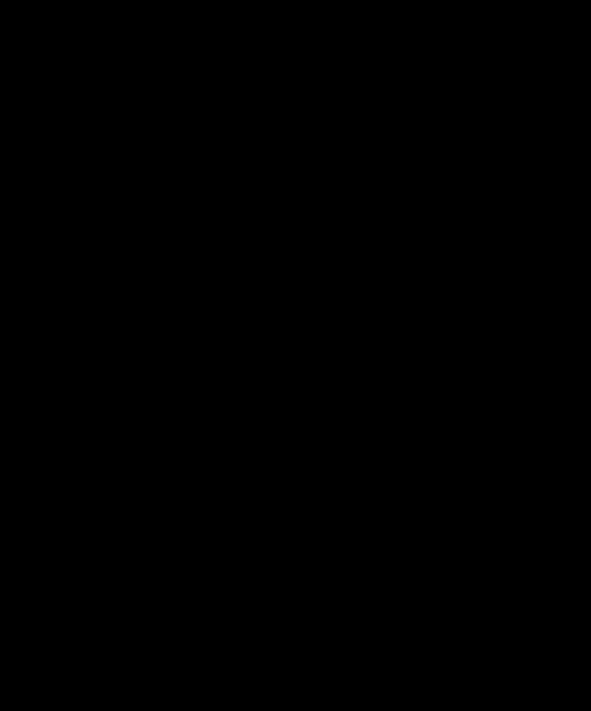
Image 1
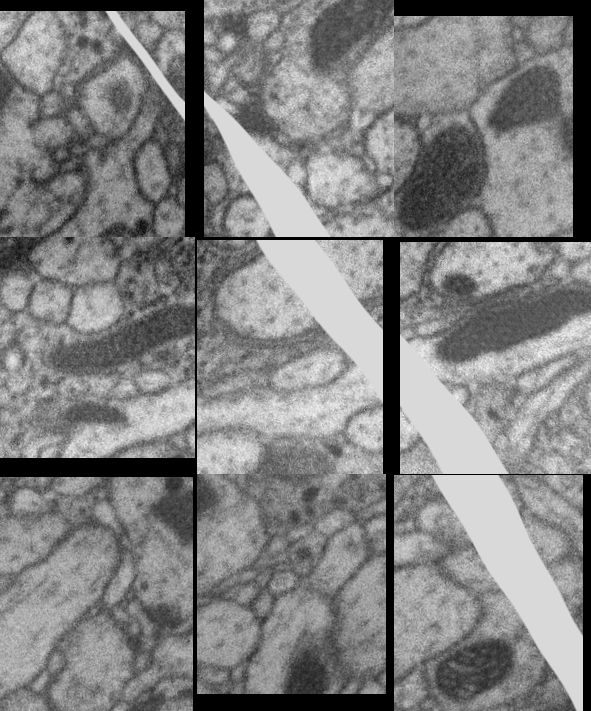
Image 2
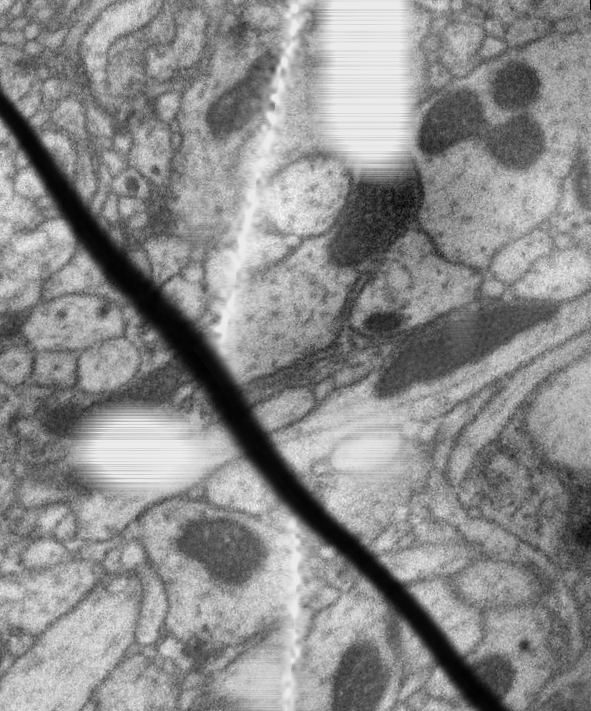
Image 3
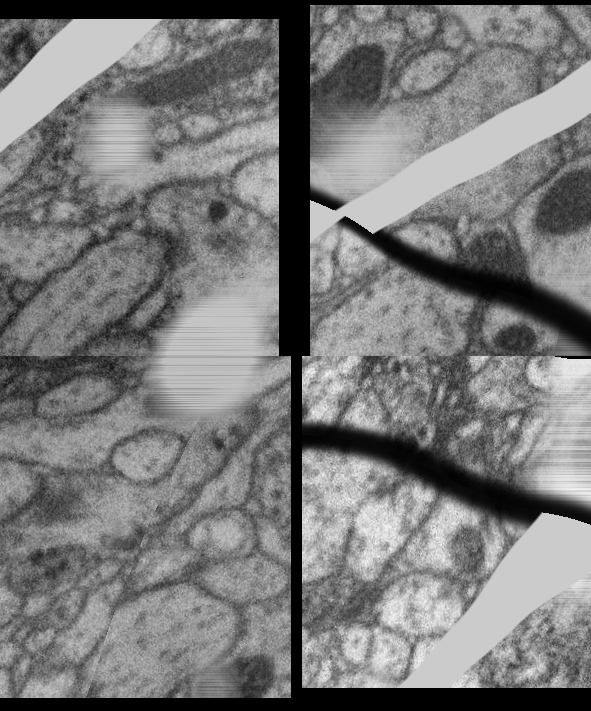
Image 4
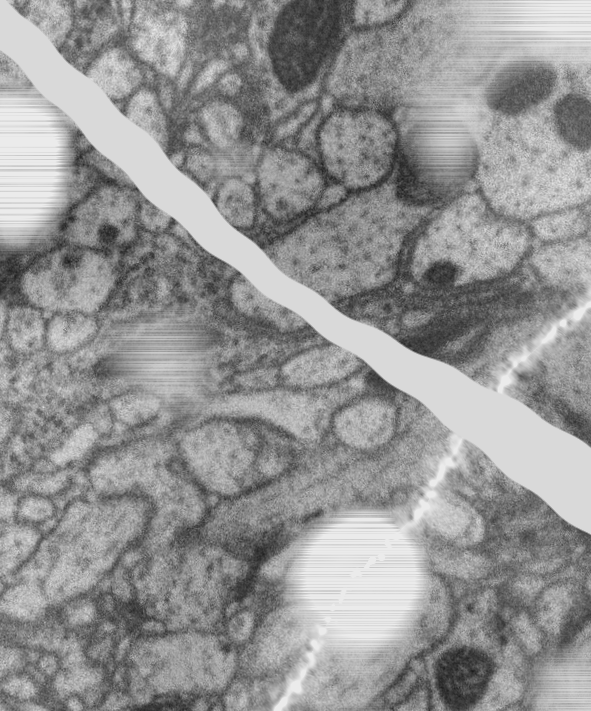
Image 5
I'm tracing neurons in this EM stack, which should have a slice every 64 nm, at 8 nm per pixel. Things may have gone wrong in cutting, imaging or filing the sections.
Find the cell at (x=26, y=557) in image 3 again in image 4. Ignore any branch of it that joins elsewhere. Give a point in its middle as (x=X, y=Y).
(x=61, y=212)

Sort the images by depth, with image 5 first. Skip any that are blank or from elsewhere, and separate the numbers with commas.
5, 4, 2, 3

